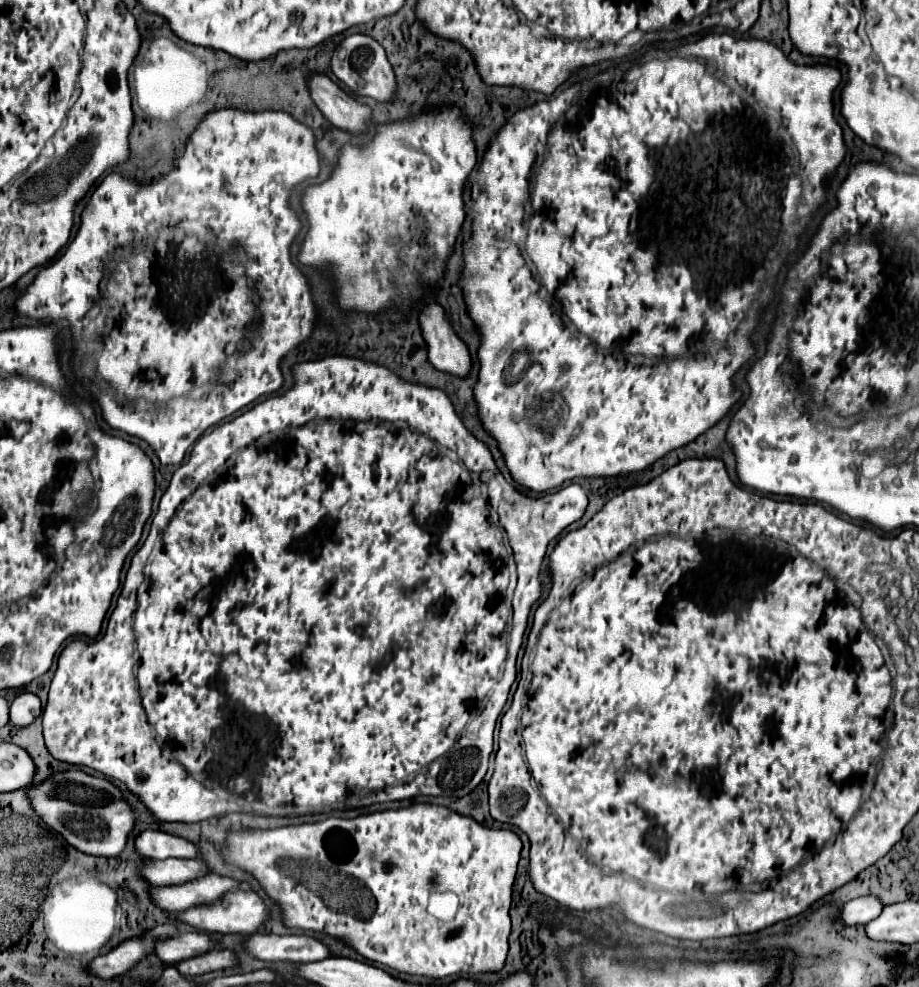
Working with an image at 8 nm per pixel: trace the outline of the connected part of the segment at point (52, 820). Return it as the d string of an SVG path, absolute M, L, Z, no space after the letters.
M80 769L54 773L48 781L44 781L42 785L30 789L30 799L32 799L32 809L46 821L46 825L52 831L62 835L72 847L76 847L76 849L80 849L82 853L88 853L88 855L118 857L124 851L130 835L134 833L136 811L124 799L124 793L116 785L112 785L108 779L92 777L92 775L88 775L88 773L80 771Z

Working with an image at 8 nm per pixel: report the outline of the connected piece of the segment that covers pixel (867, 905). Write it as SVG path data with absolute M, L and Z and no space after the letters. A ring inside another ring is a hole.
M858 897L854 901L848 901L836 915L836 921L840 925L866 925L874 917L878 917L882 911L882 903L876 897Z

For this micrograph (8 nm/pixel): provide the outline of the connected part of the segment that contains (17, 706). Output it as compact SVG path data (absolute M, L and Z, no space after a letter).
M22 693L10 703L10 723L16 727L30 725L42 713L42 701L34 693Z

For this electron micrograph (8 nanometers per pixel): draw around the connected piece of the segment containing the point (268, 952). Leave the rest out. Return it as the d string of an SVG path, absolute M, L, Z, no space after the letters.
M252 933L246 937L246 949L264 961L310 963L332 957L332 949L310 935L268 935Z

